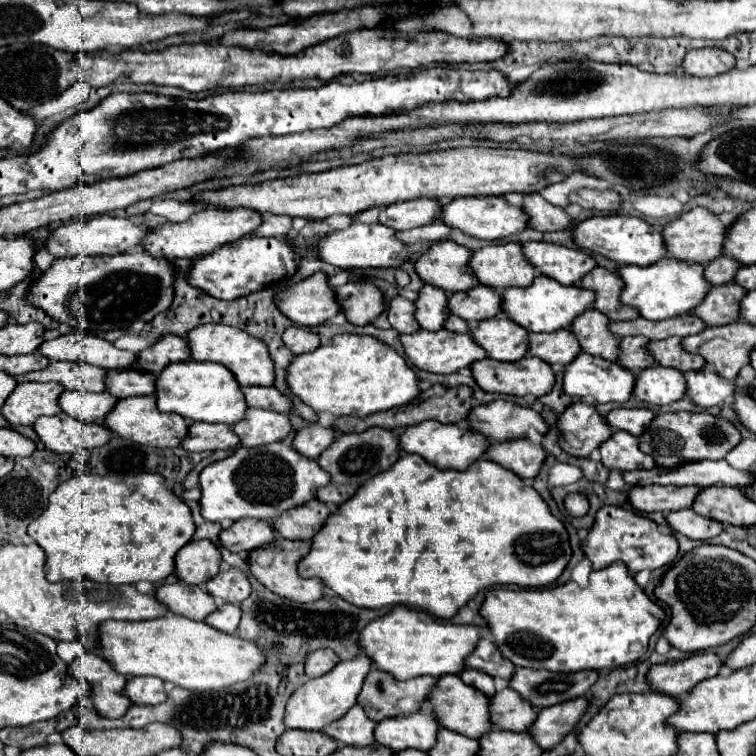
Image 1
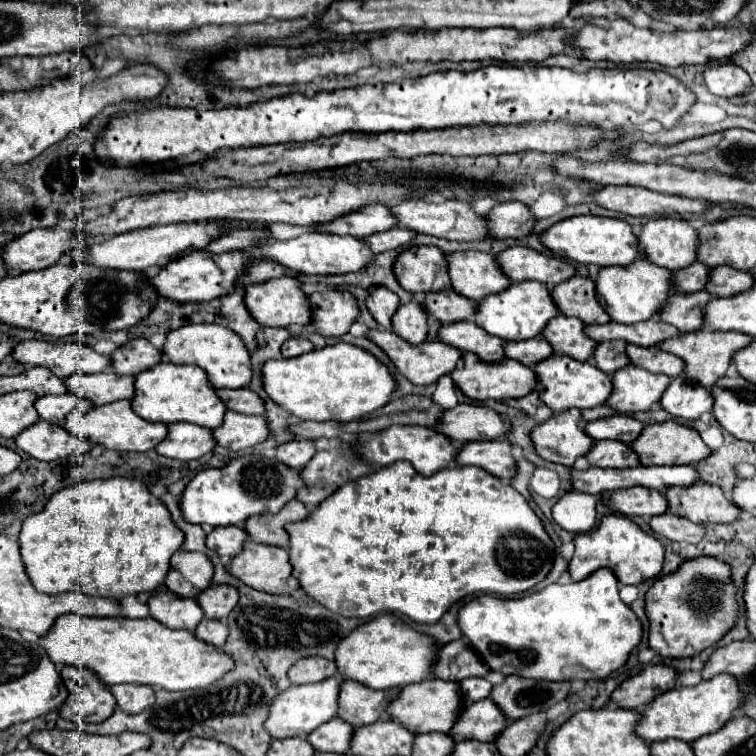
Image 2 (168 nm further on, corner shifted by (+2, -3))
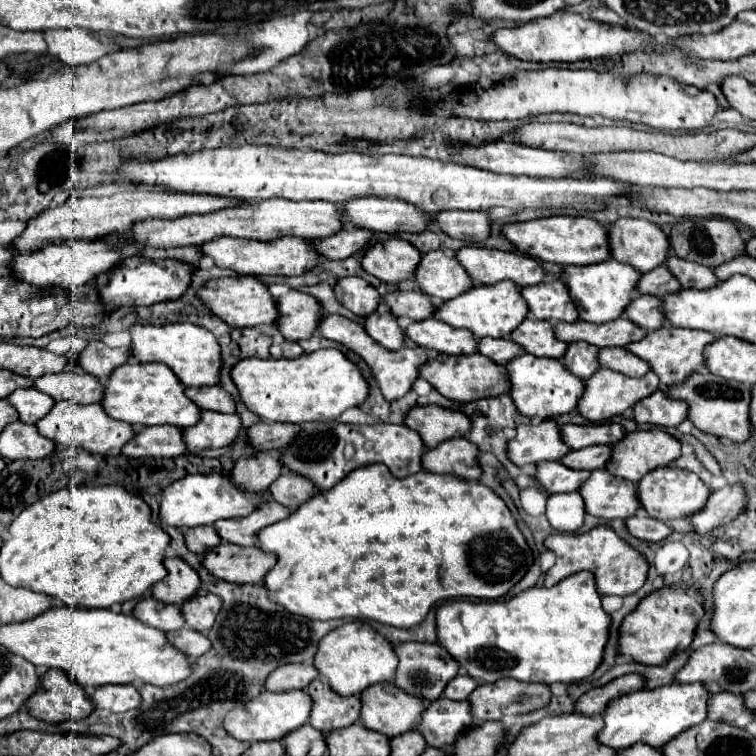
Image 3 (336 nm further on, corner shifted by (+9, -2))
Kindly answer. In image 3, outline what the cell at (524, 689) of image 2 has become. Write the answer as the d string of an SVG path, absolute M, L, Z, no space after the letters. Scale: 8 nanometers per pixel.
M499 679L489 685L477 687L471 697L473 721L485 723L503 719L507 715L531 713L551 701L551 689L543 683L521 683L515 679Z

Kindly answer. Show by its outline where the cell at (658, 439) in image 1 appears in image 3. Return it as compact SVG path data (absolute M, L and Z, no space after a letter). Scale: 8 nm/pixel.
M647 429L647 431L633 431L623 437L623 441L615 443L611 461L607 463L607 469L611 475L629 479L629 481L639 481L643 475L657 467L665 467L671 461L675 461L681 455L681 441L675 439L673 435L665 433L663 429Z

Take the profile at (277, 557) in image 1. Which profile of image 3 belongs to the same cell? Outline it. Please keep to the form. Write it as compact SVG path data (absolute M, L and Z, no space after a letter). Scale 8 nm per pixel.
M221 543L207 551L203 567L225 581L231 583L263 583L263 577L273 569L277 557L265 553L257 547L241 547L231 543Z

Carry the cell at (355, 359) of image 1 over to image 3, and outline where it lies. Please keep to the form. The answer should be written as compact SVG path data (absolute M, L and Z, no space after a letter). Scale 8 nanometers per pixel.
M333 347L303 353L297 359L243 359L233 367L231 377L241 391L243 403L263 421L307 423L339 419L345 409L359 407L359 401L369 397L369 383L361 369Z

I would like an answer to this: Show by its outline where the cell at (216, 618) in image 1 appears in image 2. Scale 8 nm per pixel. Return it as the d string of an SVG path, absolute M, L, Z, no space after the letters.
M202 620L198 624L198 628L194 630L194 636L206 644L212 644L216 648L222 648L226 642L226 624L224 622L210 622L210 620Z

